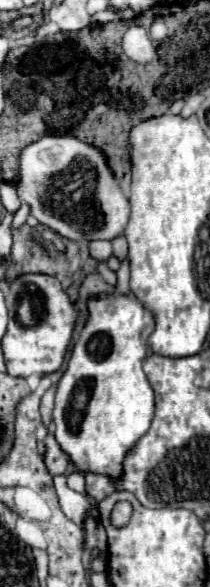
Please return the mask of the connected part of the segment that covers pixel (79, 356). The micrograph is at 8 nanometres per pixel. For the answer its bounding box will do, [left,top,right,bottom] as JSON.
[54,292,156,476]

